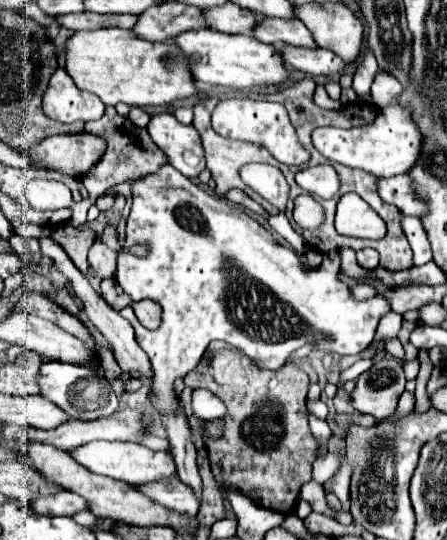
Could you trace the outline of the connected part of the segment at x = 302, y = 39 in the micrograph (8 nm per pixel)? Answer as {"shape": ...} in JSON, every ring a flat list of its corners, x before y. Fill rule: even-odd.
{"shape":[[260,17,252,29,252,37,262,43,288,43,296,47,316,47,312,33,300,19,274,19]]}

